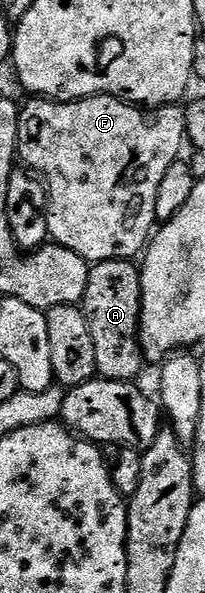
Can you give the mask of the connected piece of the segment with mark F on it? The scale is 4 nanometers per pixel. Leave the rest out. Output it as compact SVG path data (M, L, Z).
M95 94L93 98L78 98L74 102L58 102L50 98L42 98L39 96L32 96L27 99L28 103L23 103L20 106L20 119L18 120L18 158L21 163L29 171L35 172L41 179L46 180L48 188L48 233L51 241L57 246L65 246L70 248L70 252L74 252L78 256L82 256L85 262L95 264L97 262L105 262L106 260L114 260L119 258L121 260L132 260L137 257L147 247L153 233L154 227L157 225L156 221L156 205L158 204L158 187L162 185L162 176L166 176L166 168L170 168L170 164L174 164L181 157L180 149L186 146L186 135L184 129L186 128L186 120L184 119L184 110L179 105L173 104L171 106L157 106L155 108L141 108L132 105L130 102L123 102L120 98L112 98L108 94Z

